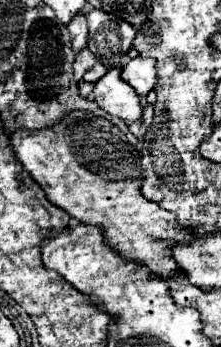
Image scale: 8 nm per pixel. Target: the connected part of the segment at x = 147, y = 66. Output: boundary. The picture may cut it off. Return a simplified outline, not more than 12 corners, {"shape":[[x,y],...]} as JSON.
{"shape":[[135,57],[123,79],[147,95],[155,87],[155,59]]}

